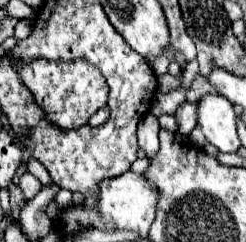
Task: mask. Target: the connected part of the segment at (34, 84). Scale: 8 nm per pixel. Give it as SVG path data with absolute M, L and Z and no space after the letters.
M35 59L29 65L17 63L17 69L21 71L23 83L29 85L31 93L35 95L43 111L49 115L49 119L63 129L87 125L89 117L97 109L107 105L109 89L105 77L101 75L101 71L97 71L97 67L85 63L85 59L79 59L77 63L49 63L47 59Z

